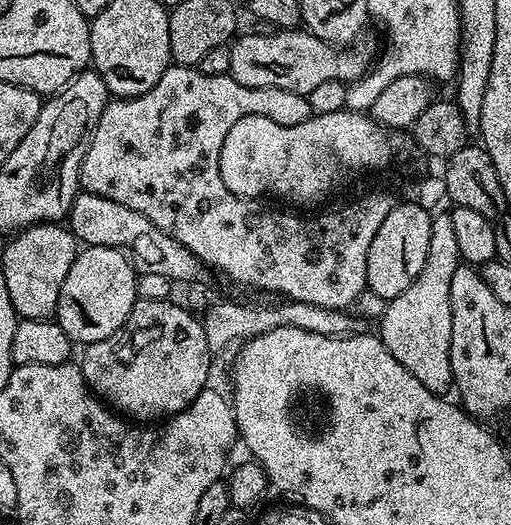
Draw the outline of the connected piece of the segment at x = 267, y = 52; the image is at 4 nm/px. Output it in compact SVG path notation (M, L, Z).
M302 27L283 29L276 35L256 35L250 31L247 37L241 37L230 45L229 74L236 79L236 83L244 83L244 87L276 87L309 95L316 83L351 83L364 77L368 70L365 55L354 49L358 47L338 48L329 45Z

